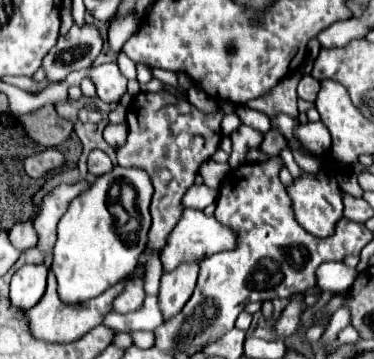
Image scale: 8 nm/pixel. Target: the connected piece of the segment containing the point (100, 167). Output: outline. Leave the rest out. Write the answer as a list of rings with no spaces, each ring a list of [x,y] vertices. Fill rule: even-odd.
[[[92,150],[88,156],[88,172],[94,176],[100,176],[100,174],[106,174],[110,170],[112,170],[110,158],[102,150]]]

